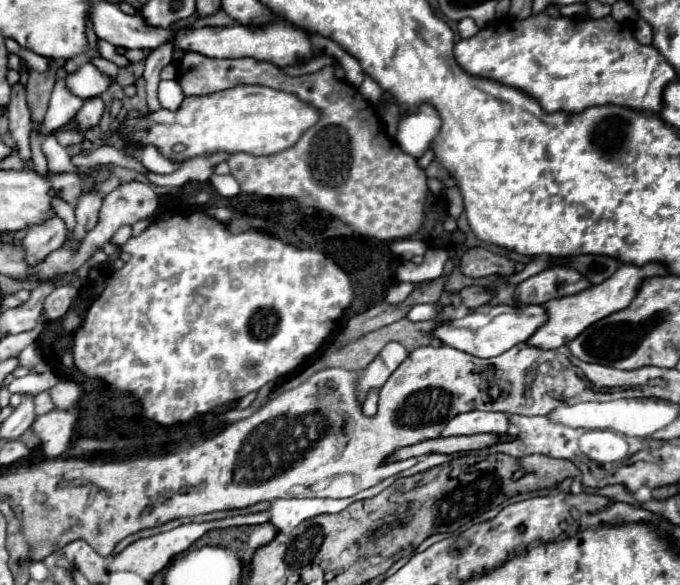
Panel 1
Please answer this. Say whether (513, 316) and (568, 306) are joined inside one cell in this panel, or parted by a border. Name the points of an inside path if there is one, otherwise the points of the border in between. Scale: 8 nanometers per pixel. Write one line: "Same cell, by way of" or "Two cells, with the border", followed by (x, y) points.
Two cells, with the border (526, 342), (538, 330), (538, 327), (544, 325), (544, 323), (546, 323), (546, 321), (548, 320), (546, 310), (541, 305)

